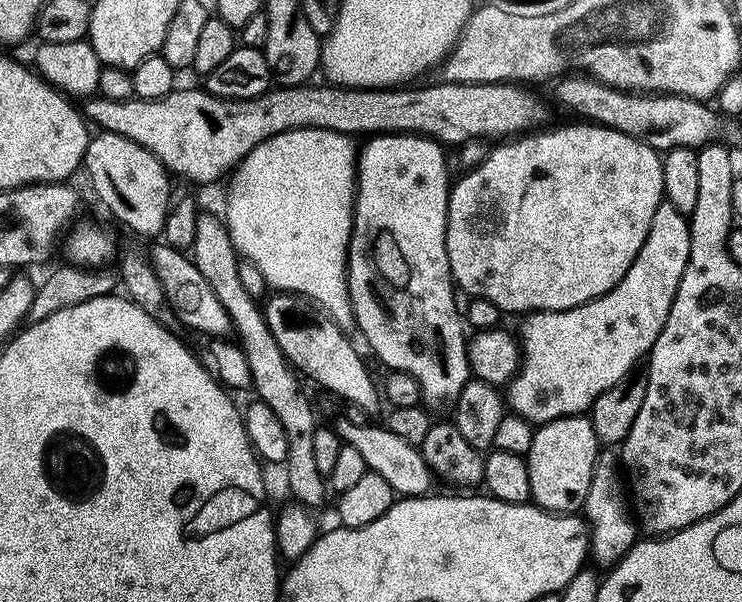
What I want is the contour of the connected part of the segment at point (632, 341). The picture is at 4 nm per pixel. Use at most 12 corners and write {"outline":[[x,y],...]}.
{"outline":[[661,202],[606,294],[530,312],[506,404],[587,413],[651,352],[690,258]]}

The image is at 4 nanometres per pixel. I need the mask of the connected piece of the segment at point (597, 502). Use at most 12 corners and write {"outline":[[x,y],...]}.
{"outline":[[601,449],[582,509],[589,553],[616,563],[638,539],[617,451]]}

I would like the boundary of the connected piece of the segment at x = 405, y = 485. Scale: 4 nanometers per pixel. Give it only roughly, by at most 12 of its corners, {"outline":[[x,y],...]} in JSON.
{"outline":[[337,415],[343,443],[393,493],[427,496],[434,477],[417,445],[375,422]]}

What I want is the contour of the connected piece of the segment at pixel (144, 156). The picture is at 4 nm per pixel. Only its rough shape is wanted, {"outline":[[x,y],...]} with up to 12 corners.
{"outline":[[97,131],[83,167],[140,236],[164,231],[170,173],[150,150]]}

